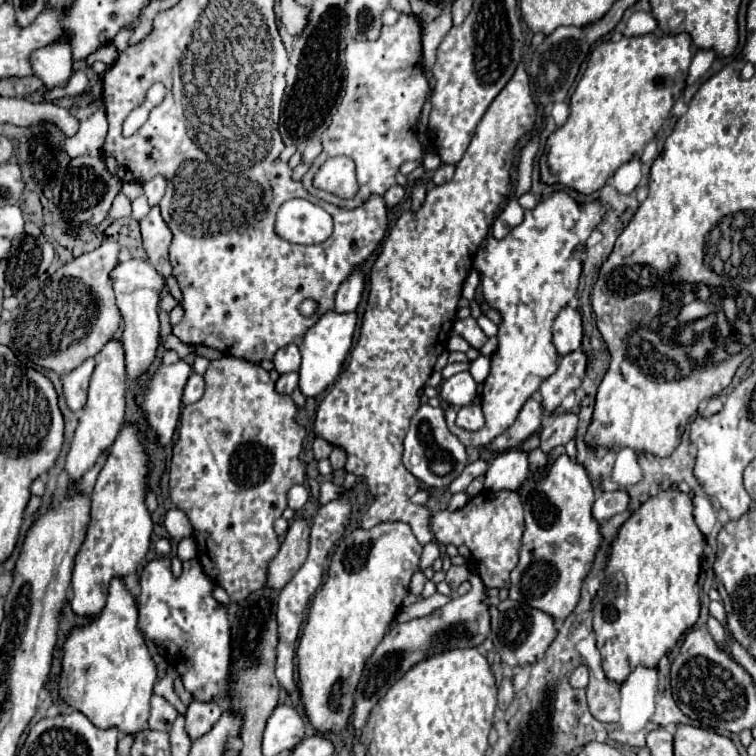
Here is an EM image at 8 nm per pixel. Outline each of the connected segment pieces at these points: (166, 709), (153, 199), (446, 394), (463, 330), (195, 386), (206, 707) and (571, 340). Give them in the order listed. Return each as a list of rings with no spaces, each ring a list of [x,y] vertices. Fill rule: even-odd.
[[[161,695],[151,697],[151,717],[149,717],[149,727],[151,729],[169,731],[175,717],[177,717],[177,711],[165,697],[161,697]]]
[[[155,177],[155,179],[151,179],[147,185],[141,185],[141,187],[143,187],[143,191],[145,191],[145,197],[147,197],[149,205],[151,205],[151,207],[159,205],[159,201],[161,201],[161,197],[163,197],[163,193],[165,193],[165,181],[163,181],[163,177]]]
[[[461,371],[461,373],[443,381],[439,395],[445,403],[449,403],[453,407],[463,407],[475,399],[477,383],[469,371]]]
[[[468,317],[465,319],[457,319],[453,323],[453,331],[457,331],[470,346],[480,349],[488,340],[484,332],[480,329],[476,319]]]
[[[191,373],[189,375],[189,381],[185,385],[185,391],[183,391],[183,405],[189,405],[189,403],[195,403],[199,401],[199,397],[203,395],[203,377],[197,375],[197,373]]]
[[[215,699],[193,701],[185,713],[185,729],[187,729],[189,737],[197,739],[203,733],[207,733],[207,729],[211,729],[211,725],[215,725],[215,721],[221,717],[221,713],[223,713],[223,707]]]
[[[571,307],[561,309],[561,313],[553,323],[553,345],[557,353],[563,357],[571,351],[577,351],[581,347],[581,339],[583,339],[583,327],[579,311]]]

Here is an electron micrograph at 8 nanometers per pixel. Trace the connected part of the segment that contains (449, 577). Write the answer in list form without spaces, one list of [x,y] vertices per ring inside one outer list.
[[[451,565],[451,569],[445,575],[445,581],[449,583],[449,587],[455,591],[463,581],[467,581],[471,575],[471,569],[465,565]]]

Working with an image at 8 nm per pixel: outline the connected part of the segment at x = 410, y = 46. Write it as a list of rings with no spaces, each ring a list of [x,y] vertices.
[[[401,13],[393,27],[383,27],[379,39],[349,39],[344,53],[345,79],[341,105],[332,116],[331,125],[321,135],[321,153],[309,165],[303,177],[303,187],[321,199],[337,199],[331,193],[317,191],[311,185],[311,177],[319,165],[335,155],[347,155],[355,159],[359,193],[347,203],[347,209],[363,205],[371,195],[385,195],[395,185],[395,173],[405,161],[423,159],[423,149],[417,139],[417,121],[421,105],[427,97],[427,77],[423,73],[423,49],[421,49],[421,23],[413,13]]]

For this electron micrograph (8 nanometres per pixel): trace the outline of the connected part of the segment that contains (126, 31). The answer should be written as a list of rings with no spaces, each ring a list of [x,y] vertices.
[[[123,27],[123,29],[115,35],[113,43],[117,45],[119,53],[123,53],[123,49],[127,49],[127,41],[129,41],[129,37],[131,37],[131,35],[133,35],[133,27]]]

